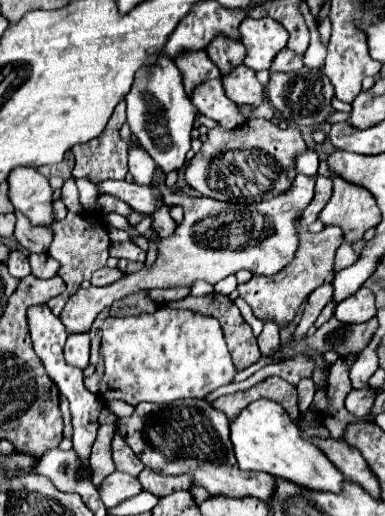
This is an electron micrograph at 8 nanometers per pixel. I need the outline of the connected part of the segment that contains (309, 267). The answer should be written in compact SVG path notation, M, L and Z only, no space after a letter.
M301 222L295 224L297 236L299 236L299 248L295 252L295 258L291 264L287 264L281 272L273 276L254 274L252 278L237 286L239 296L251 306L253 314L261 320L275 320L277 324L291 322L301 306L301 302L321 284L327 284L333 280L333 256L335 250L343 244L341 230L323 230L319 234L311 234L301 226Z

